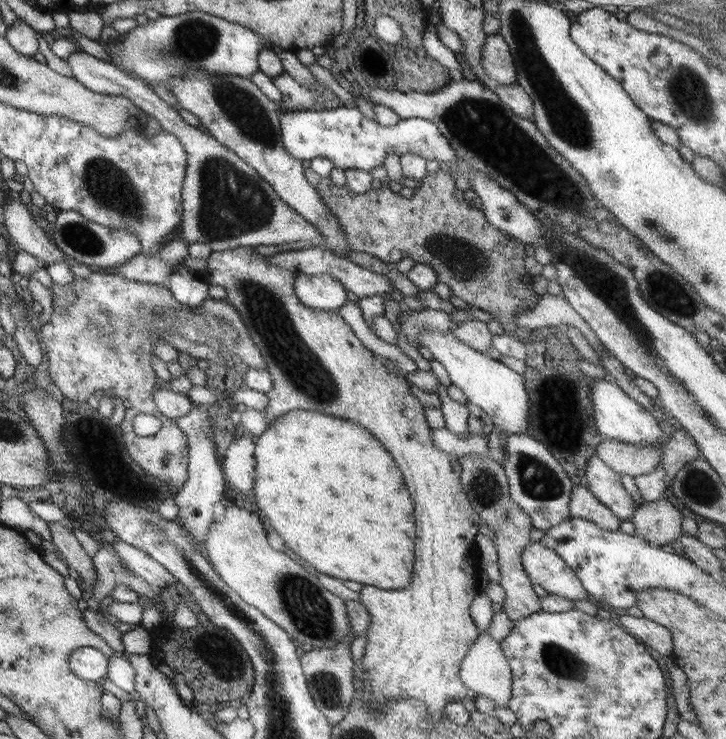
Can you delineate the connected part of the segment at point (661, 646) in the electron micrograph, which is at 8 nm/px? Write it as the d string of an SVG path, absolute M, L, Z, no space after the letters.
M620 615L620 622L628 633L648 644L652 650L662 655L668 655L674 648L672 633L664 627L646 617L636 618L630 615Z

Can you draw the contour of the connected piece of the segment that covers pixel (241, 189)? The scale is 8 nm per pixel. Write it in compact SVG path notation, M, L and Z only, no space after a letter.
M84 50L72 53L67 60L78 82L98 94L124 96L144 113L157 120L164 131L172 133L187 152L187 173L181 190L183 213L180 228L186 242L208 244L213 251L236 247L281 245L306 241L312 247L326 249L326 240L308 220L288 206L263 178L236 153L220 144L212 135L186 123L178 109L170 107L144 81L96 58Z

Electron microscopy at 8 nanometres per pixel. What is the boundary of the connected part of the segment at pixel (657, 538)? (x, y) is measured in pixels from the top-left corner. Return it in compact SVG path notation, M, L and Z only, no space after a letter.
M667 499L645 502L634 511L635 534L652 546L671 544L682 535L683 515Z

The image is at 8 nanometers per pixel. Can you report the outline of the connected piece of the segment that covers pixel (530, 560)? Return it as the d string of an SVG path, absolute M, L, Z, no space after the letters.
M530 541L522 552L522 566L530 578L532 584L540 584L549 594L566 598L570 601L586 601L590 596L580 584L580 579L563 560L556 554L555 550L545 547L540 541Z

